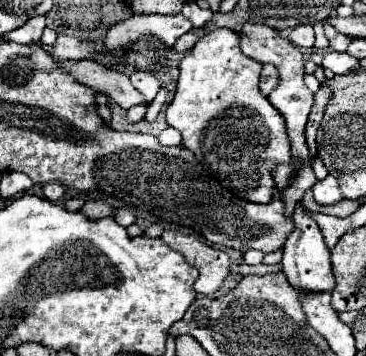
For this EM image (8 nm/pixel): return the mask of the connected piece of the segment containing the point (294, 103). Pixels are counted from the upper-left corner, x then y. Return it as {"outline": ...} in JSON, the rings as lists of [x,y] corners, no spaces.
{"outline":[[[246,23],[242,29],[242,43],[240,49],[244,55],[256,59],[258,63],[272,63],[278,69],[280,81],[278,87],[268,95],[268,101],[280,111],[280,115],[286,121],[286,133],[290,139],[290,151],[292,151],[292,159],[286,165],[278,165],[272,171],[272,179],[278,191],[284,191],[292,179],[292,175],[298,175],[300,169],[310,161],[310,153],[308,153],[308,145],[304,139],[304,129],[306,129],[306,121],[308,121],[308,113],[312,107],[312,93],[308,91],[308,87],[304,85],[304,59],[302,53],[298,51],[298,47],[294,47],[288,39],[284,39],[276,29],[266,27],[266,25],[254,25],[254,23]]]}

